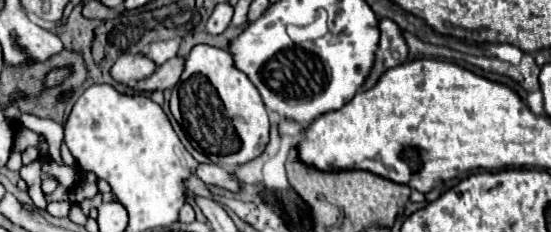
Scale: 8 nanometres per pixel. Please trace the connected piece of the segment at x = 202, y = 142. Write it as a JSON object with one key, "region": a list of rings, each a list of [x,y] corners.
{"region":[[[194,45],[186,55],[176,89],[180,97],[182,129],[192,147],[210,157],[212,163],[242,165],[264,151],[270,129],[268,111],[258,89],[240,69],[236,69],[228,51],[210,45]]]}

